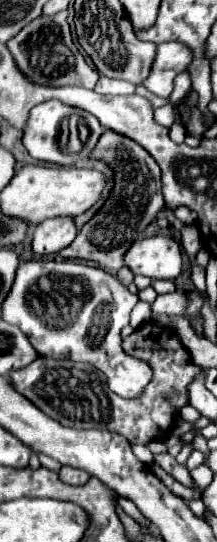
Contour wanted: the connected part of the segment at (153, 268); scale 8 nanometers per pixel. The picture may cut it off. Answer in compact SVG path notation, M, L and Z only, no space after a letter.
M169 236L141 238L125 254L133 274L145 274L151 280L175 280L181 274L181 260L181 248Z

